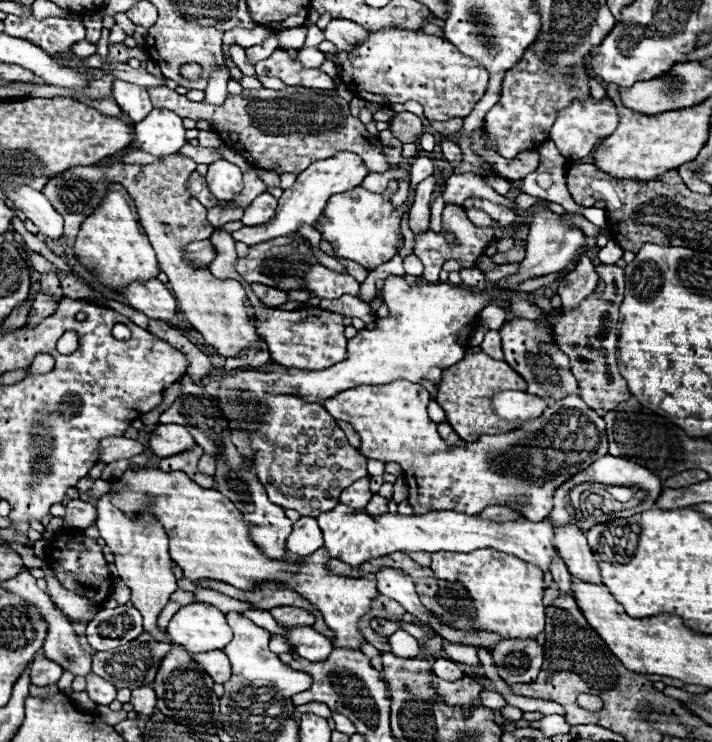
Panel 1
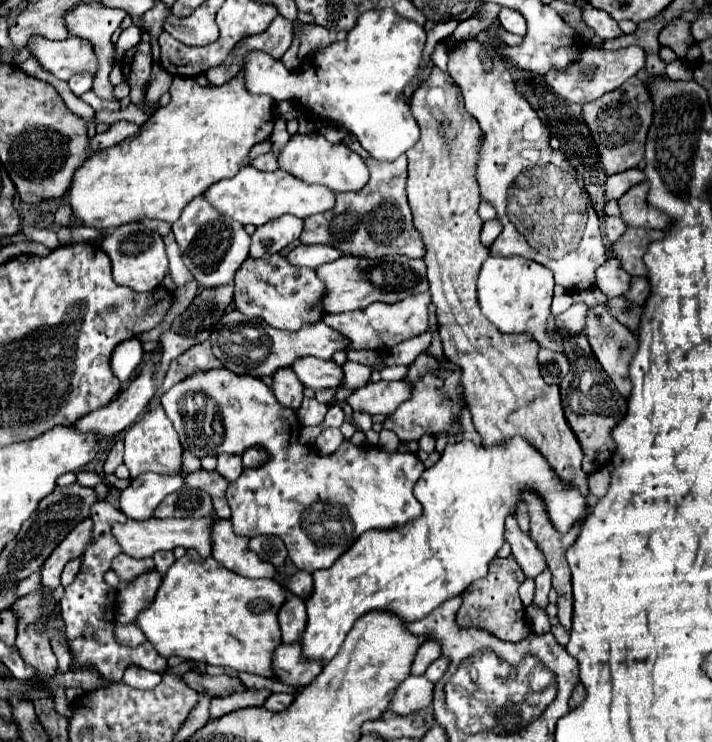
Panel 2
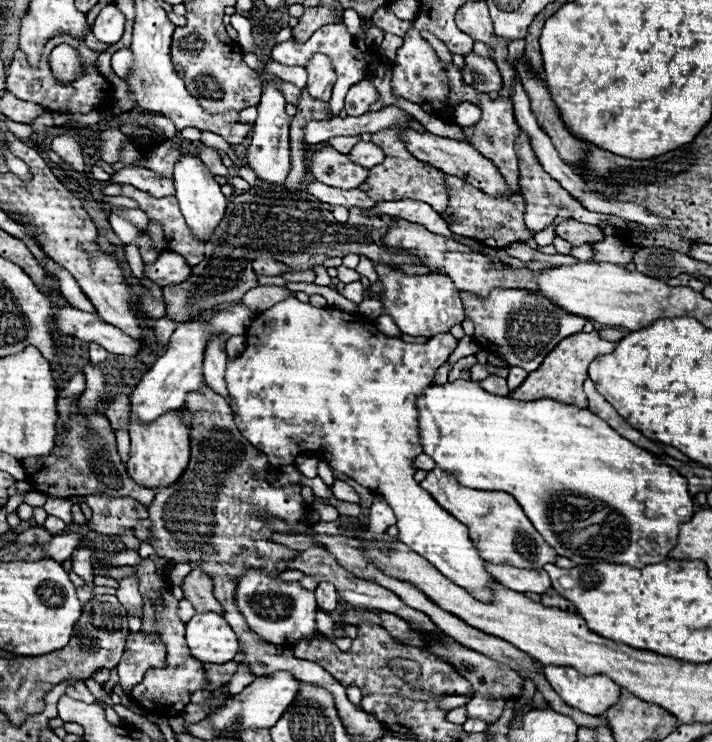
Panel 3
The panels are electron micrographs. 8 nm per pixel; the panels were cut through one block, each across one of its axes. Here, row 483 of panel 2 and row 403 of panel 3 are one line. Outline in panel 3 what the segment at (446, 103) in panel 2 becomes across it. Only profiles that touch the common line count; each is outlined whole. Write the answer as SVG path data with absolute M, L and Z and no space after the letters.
M578 332L578 334L572 334L568 338L564 338L546 358L544 362L540 364L538 370L530 372L528 378L516 388L510 392L510 398L520 398L520 400L536 400L536 398L554 398L562 404L572 404L572 406L578 406L578 408L586 408L588 406L588 400L586 400L586 394L582 390L582 384L584 380L588 378L588 364L602 356L602 354L610 354L614 350L614 342L608 342L608 340L602 340L598 336L598 332L590 332L590 334L584 334L584 332Z

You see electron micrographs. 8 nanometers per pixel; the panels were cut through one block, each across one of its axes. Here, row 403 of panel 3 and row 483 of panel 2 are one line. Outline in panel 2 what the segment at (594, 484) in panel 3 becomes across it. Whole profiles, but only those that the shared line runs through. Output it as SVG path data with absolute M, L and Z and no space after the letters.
M516 436L506 440L502 446L476 446L468 440L448 444L442 458L428 468L418 484L414 486L414 496L422 502L424 514L402 530L394 532L366 532L362 534L350 550L346 550L330 568L314 572L314 590L306 600L308 622L300 638L302 660L320 660L322 664L330 662L336 656L338 644L344 642L352 624L370 610L382 610L398 616L404 624L428 616L442 602L458 596L472 582L486 578L488 564L504 544L504 520L510 512L516 510L522 488L532 488L546 502L552 524L566 532L578 518L588 514L586 502L576 488L562 486L554 476L548 462L536 452L532 444Z

